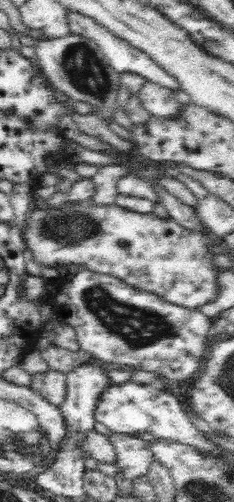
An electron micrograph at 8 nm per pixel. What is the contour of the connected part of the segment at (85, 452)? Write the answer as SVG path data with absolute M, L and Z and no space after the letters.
M92 428L85 430L83 437L74 444L80 460L94 460L98 464L114 464L117 461L117 451L106 435Z

